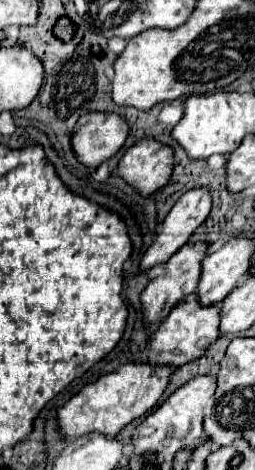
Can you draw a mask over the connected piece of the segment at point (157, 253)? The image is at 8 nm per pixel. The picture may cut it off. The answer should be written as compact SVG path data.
M207 187L189 189L187 193L183 193L165 217L163 229L159 231L157 239L147 249L141 261L141 269L151 269L153 265L163 263L171 255L175 255L189 241L193 231L203 225L211 211L211 205L213 199Z

